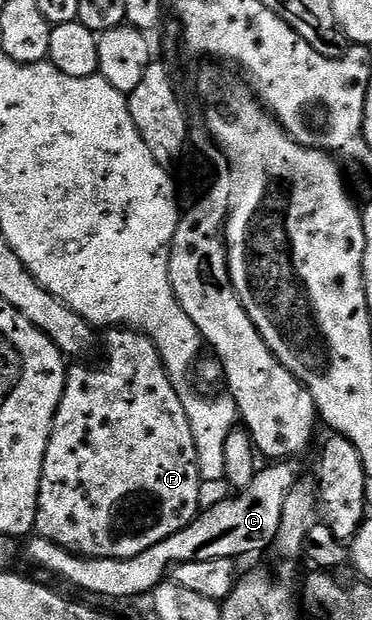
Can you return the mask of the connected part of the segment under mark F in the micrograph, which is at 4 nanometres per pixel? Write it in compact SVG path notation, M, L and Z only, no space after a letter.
M111 329L106 332L106 335L107 364L105 364L104 367L83 367L87 365L75 365L75 367L72 366L70 370L68 370L63 396L61 397L59 408L55 414L55 420L53 421L49 445L45 449L45 461L43 462L43 472L41 473L41 489L39 490L39 512L37 513L37 521L35 522L35 531L38 532L42 538L53 541L57 545L64 547L65 550L71 551L74 555L82 555L84 559L128 559L129 557L137 557L137 553L145 553L145 549L157 545L157 541L165 541L165 537L173 537L173 533L185 529L201 510L201 504L199 504L199 487L201 488L201 480L199 478L199 462L197 461L197 445L193 441L193 429L189 429L189 417L185 417L185 405L181 405L181 397L177 393L173 381L168 377L167 370L163 368L163 358L157 349L157 345L151 343L149 336L130 329Z

